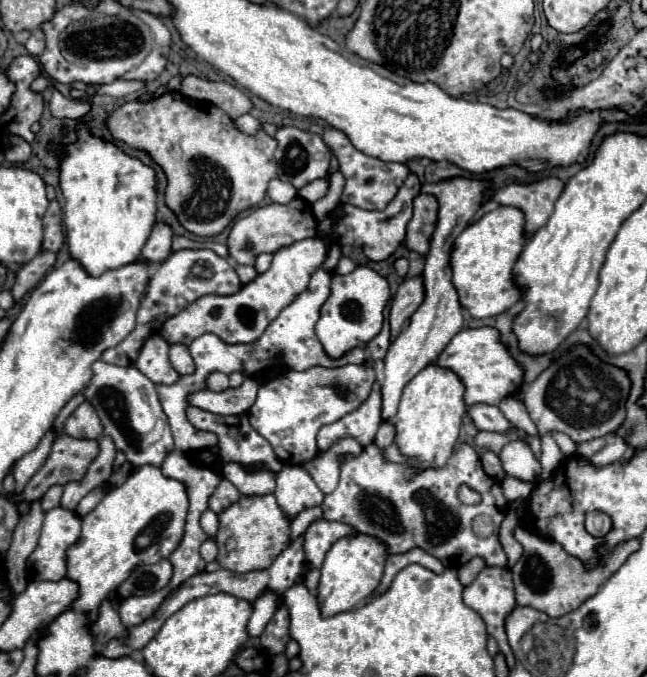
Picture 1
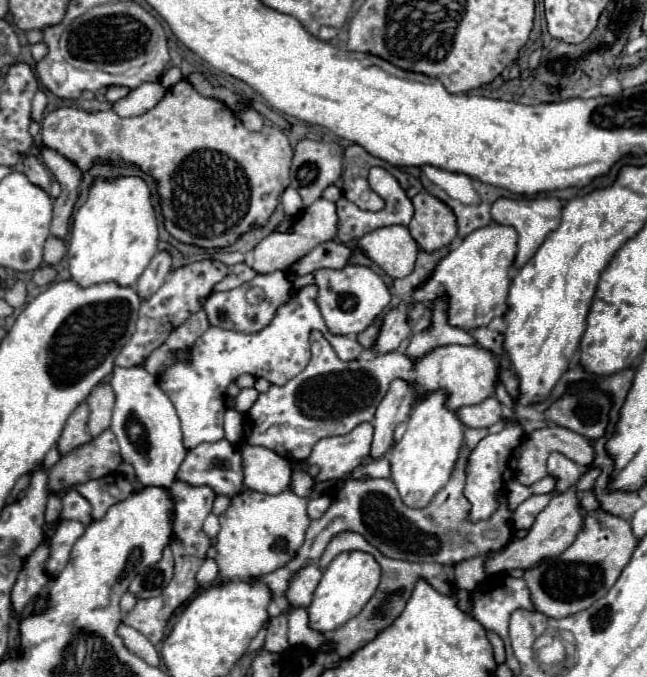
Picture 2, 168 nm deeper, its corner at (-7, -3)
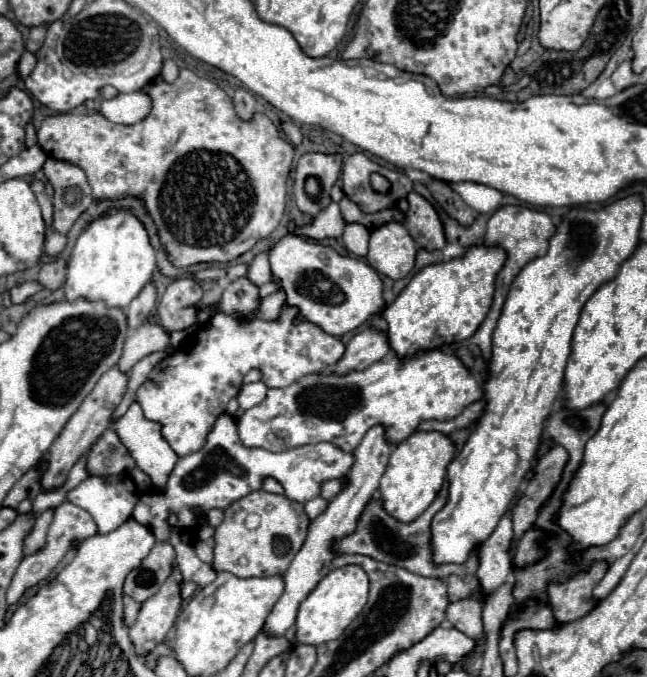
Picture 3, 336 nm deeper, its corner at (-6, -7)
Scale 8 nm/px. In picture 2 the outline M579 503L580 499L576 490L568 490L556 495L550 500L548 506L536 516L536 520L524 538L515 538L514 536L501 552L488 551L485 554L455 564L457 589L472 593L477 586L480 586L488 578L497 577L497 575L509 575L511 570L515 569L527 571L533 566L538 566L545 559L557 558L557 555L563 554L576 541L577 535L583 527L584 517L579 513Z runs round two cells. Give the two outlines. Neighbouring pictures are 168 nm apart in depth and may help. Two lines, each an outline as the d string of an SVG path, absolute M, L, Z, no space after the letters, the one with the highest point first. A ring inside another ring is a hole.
M568 490L554 496L548 506L536 516L536 520L524 538L515 538L514 536L501 552L497 552L493 558L485 562L487 577L509 575L511 570L515 569L527 571L533 566L538 566L545 559L557 558L557 555L563 554L576 541L577 535L583 527L584 517L579 513L579 503L580 499L576 490Z
M488 551L485 554L455 564L454 572L457 589L472 593L477 586L485 582L488 579L485 572L485 562L496 554L496 551Z

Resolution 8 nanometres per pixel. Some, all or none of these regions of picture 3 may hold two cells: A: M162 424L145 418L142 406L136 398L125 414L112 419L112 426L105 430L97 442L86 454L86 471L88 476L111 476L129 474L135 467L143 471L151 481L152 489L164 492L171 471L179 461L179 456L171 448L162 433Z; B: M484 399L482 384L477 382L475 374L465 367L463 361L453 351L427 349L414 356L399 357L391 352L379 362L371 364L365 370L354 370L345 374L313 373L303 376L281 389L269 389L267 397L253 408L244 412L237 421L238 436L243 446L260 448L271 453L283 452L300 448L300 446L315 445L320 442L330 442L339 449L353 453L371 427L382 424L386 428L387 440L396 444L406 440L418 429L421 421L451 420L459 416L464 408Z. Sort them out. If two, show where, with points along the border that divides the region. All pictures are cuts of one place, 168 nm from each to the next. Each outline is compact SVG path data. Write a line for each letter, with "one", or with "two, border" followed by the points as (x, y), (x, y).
A: two, border (111, 427), (124, 447), (136, 466)
B: one

